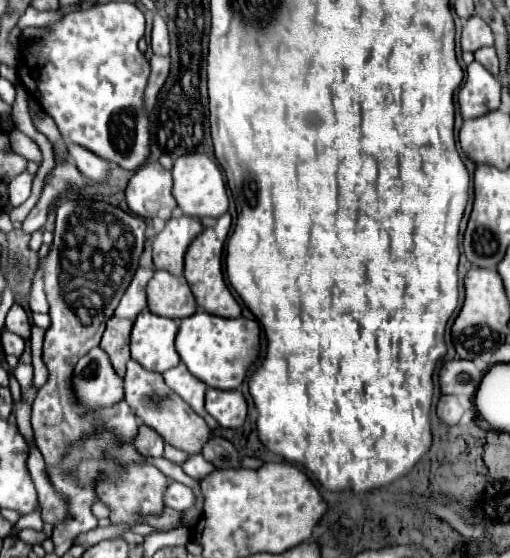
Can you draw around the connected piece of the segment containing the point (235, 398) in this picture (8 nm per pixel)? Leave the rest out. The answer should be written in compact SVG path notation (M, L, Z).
M206 390L206 412L222 428L240 428L246 420L246 400L240 390Z

